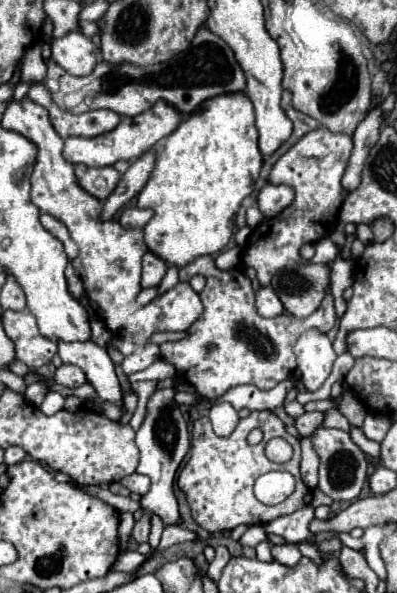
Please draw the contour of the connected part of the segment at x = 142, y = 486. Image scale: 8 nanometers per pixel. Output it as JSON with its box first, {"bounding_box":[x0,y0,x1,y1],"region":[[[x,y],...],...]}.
{"bounding_box":[120,474,150,494],"region":[[[130,474],[126,478],[120,480],[122,486],[126,486],[130,492],[138,492],[138,494],[146,494],[150,490],[150,478],[142,476],[142,474]]]}

